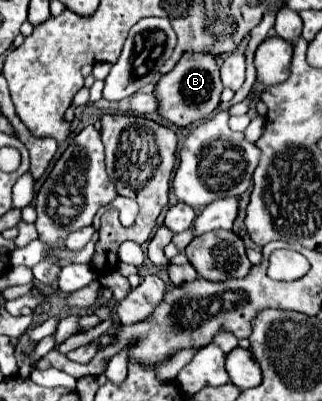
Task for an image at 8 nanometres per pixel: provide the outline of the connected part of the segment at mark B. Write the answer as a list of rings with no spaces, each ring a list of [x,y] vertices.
[[[186,52],[174,70],[164,74],[154,90],[160,108],[158,112],[170,120],[176,126],[188,126],[192,122],[204,120],[220,106],[220,94],[224,86],[220,80],[220,66],[216,62],[216,56],[212,54],[200,54],[200,52]]]

